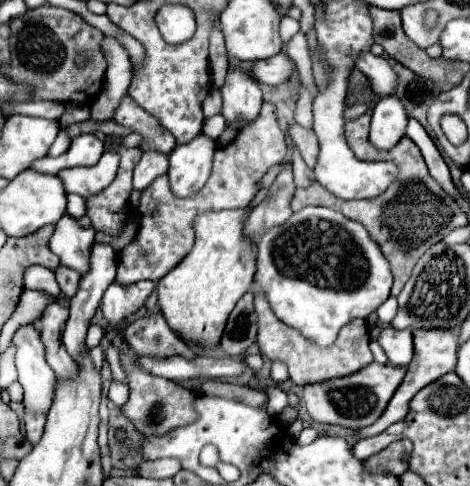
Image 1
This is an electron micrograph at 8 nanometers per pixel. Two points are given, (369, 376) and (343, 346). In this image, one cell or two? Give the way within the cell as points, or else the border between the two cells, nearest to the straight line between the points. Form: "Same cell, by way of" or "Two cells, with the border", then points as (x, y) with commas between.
Two cells, with the border (304, 386), (323, 383), (332, 379), (339, 379), (340, 377), (349, 377), (373, 362)

